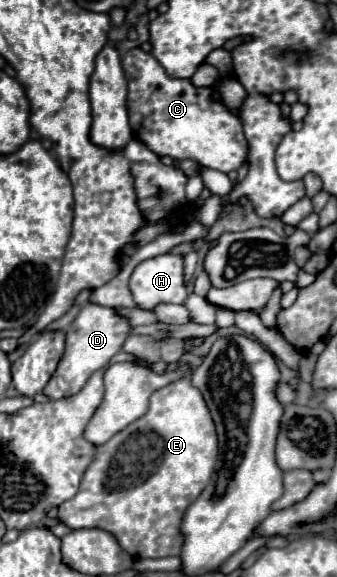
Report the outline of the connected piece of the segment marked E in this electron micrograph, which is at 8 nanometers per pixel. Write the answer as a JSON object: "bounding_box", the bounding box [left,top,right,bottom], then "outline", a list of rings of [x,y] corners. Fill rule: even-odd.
{"bounding_box":[56,377,216,559],"outline":[[[184,377],[158,389],[150,397],[150,409],[146,415],[130,423],[124,431],[116,433],[108,443],[96,447],[96,455],[80,481],[78,493],[58,507],[56,517],[70,529],[96,527],[112,533],[120,547],[134,559],[180,555],[184,545],[184,533],[180,529],[182,517],[188,505],[192,505],[192,501],[196,501],[196,497],[208,485],[216,457],[216,427],[212,425],[212,417],[204,399],[200,397],[200,391],[192,387],[188,377]]]}

